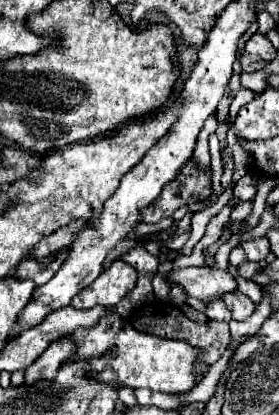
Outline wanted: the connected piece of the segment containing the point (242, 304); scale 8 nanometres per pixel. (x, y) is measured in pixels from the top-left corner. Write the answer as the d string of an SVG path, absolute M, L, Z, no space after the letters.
M232 292L232 294L224 294L224 304L226 304L226 308L232 312L232 318L234 320L246 320L246 318L250 318L252 316L252 312L254 312L254 302L248 298L248 296L244 296L244 294L240 294L240 292Z

